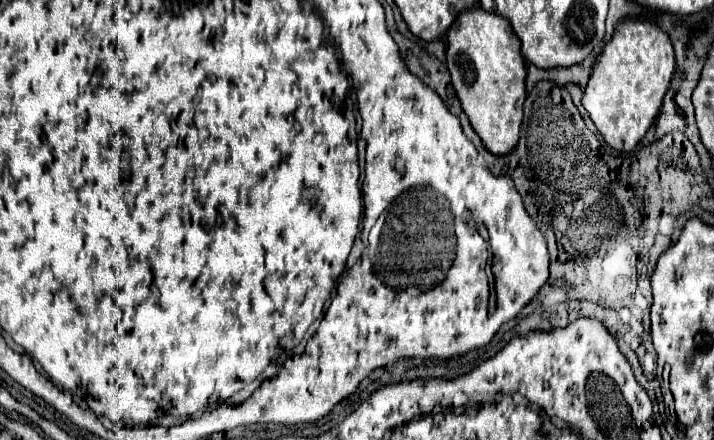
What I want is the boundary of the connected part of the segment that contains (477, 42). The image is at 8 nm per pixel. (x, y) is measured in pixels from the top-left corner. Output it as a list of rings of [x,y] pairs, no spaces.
[[[480,6],[464,10],[448,30],[448,50],[446,50],[446,64],[452,74],[454,90],[460,98],[462,110],[470,118],[472,128],[482,138],[488,152],[504,156],[516,148],[520,140],[522,128],[522,104],[526,100],[526,60],[520,54],[518,36],[512,34],[510,22],[496,12],[486,12]]]

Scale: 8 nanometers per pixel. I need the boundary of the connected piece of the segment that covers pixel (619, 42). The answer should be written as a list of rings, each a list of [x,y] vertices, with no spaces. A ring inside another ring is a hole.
[[[634,18],[618,22],[614,36],[604,46],[582,96],[582,106],[610,148],[628,152],[644,138],[660,112],[674,66],[674,48],[664,30]]]

